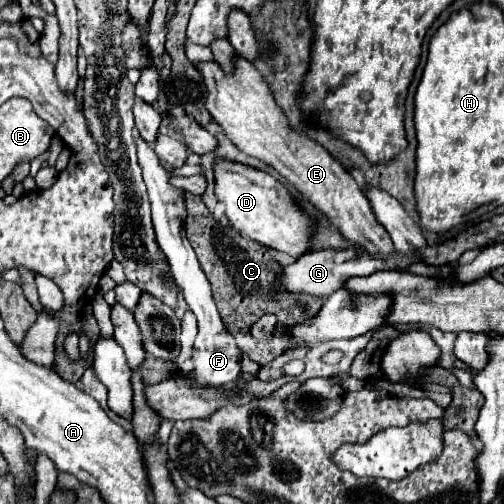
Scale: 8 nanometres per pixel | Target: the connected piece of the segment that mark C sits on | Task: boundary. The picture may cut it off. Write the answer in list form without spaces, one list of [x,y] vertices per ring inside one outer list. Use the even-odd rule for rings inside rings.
[[[186,194],[186,200],[188,200],[186,234],[188,234],[188,240],[190,240],[194,252],[200,260],[204,274],[208,276],[208,282],[212,284],[212,296],[214,296],[214,302],[216,302],[218,312],[222,316],[222,322],[232,332],[234,338],[246,336],[248,342],[244,344],[242,352],[246,352],[254,362],[264,366],[274,356],[278,356],[282,350],[292,348],[296,344],[284,336],[284,338],[280,338],[276,350],[248,350],[252,346],[250,324],[254,324],[262,314],[270,312],[270,314],[278,314],[278,324],[282,326],[282,330],[286,330],[294,324],[300,324],[300,322],[312,318],[322,308],[324,300],[316,298],[316,296],[306,296],[306,294],[302,294],[302,296],[280,294],[276,298],[270,298],[268,288],[278,278],[278,272],[280,272],[278,262],[274,258],[270,258],[270,254],[258,242],[240,236],[232,228],[228,228],[228,230],[220,228],[198,196]]]

